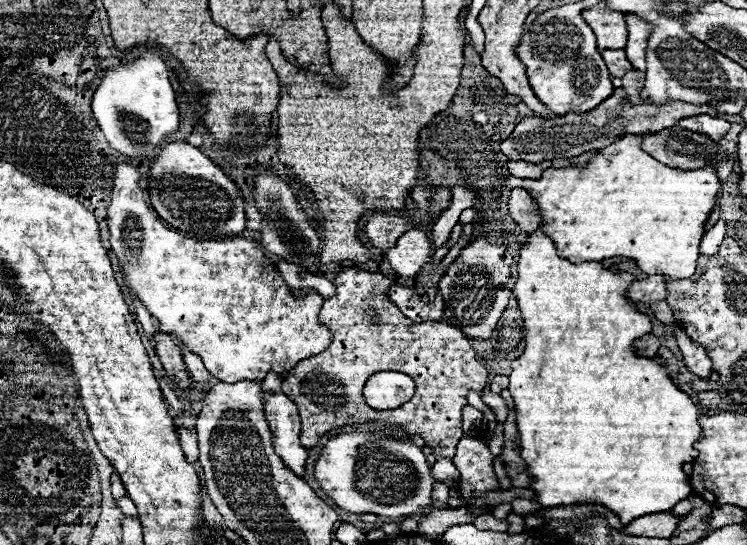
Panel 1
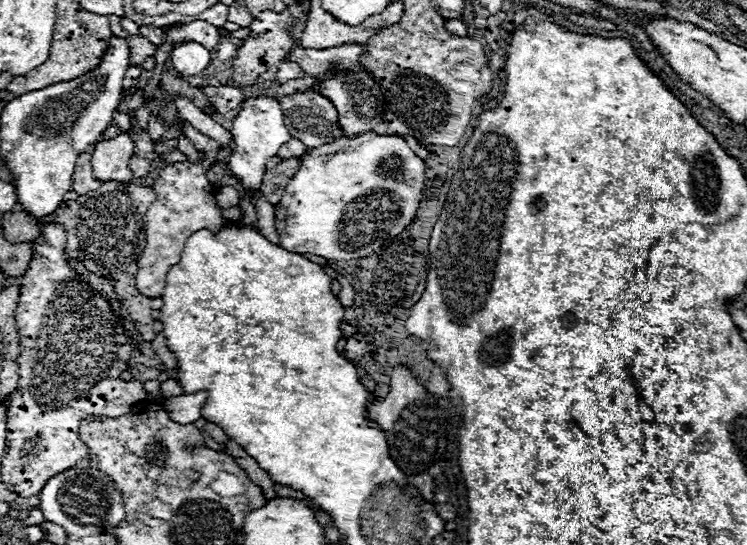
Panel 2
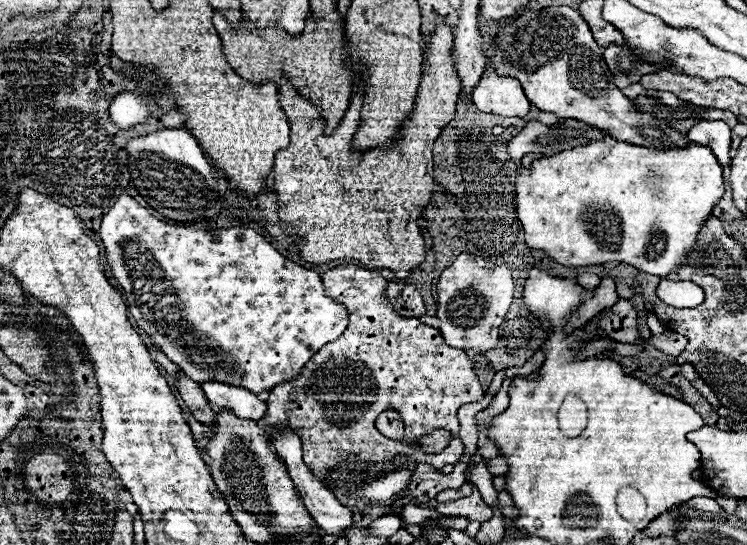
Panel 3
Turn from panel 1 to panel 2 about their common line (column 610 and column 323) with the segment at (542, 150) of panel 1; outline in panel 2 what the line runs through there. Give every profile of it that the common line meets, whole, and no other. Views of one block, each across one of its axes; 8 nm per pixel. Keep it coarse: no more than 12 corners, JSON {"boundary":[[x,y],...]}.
{"boundary":[[320,92],[286,94],[290,136],[316,148],[344,136]]}

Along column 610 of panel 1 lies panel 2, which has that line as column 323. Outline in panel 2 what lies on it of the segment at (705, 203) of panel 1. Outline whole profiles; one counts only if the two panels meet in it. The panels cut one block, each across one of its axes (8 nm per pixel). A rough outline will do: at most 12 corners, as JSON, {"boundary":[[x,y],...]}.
{"boundary":[[366,132],[312,148],[280,246],[364,258],[412,224],[424,160]]}

